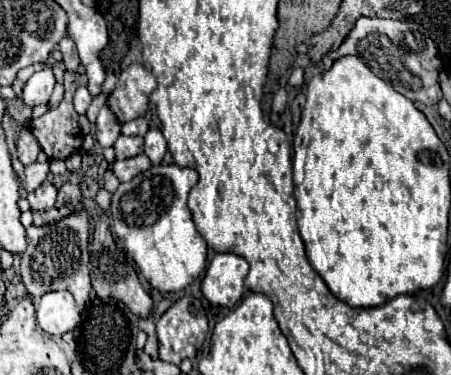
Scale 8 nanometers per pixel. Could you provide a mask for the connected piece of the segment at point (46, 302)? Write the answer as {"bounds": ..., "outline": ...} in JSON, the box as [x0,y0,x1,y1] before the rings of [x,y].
{"bounds":[37,291,81,337],"outline":[[[49,291],[39,299],[37,321],[45,333],[59,337],[79,325],[81,313],[69,291]]]}

